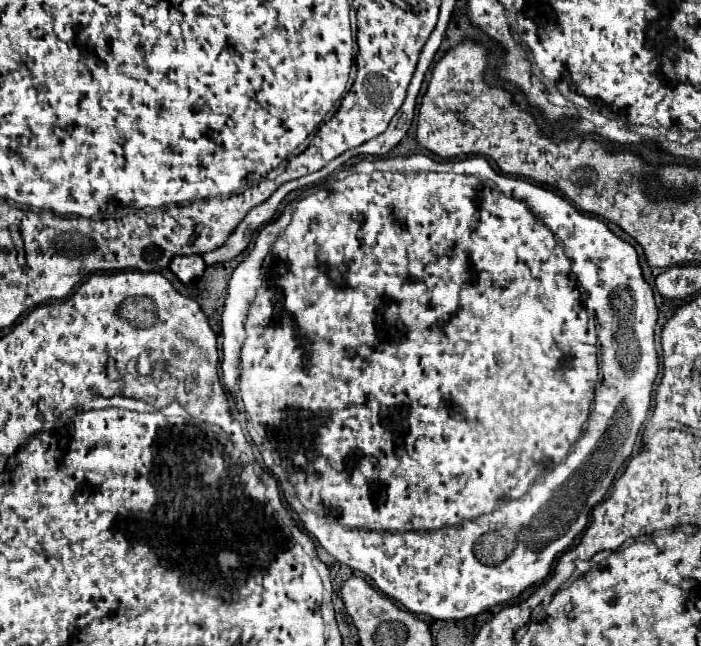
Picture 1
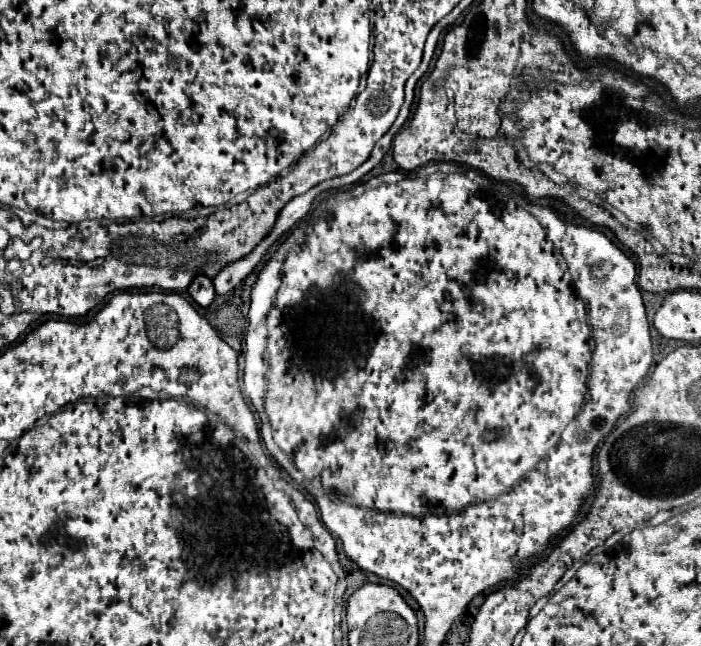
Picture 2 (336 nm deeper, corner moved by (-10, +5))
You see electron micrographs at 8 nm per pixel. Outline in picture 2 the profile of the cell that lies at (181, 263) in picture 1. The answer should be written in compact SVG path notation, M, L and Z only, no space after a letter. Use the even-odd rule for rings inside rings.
M195 277L195 281L191 281L189 285L189 295L201 305L201 307L207 307L213 297L215 297L215 287L213 287L213 281L209 277Z

